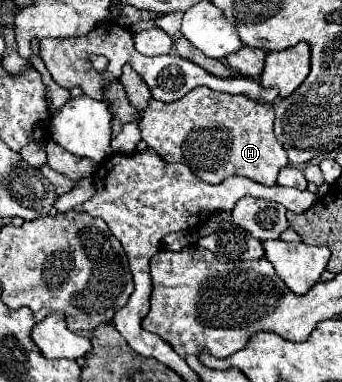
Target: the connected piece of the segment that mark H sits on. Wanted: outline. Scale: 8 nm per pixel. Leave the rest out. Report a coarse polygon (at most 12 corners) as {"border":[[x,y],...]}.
{"border":[[194,88],[150,100],[142,140],[208,184],[274,186],[274,108]]}

